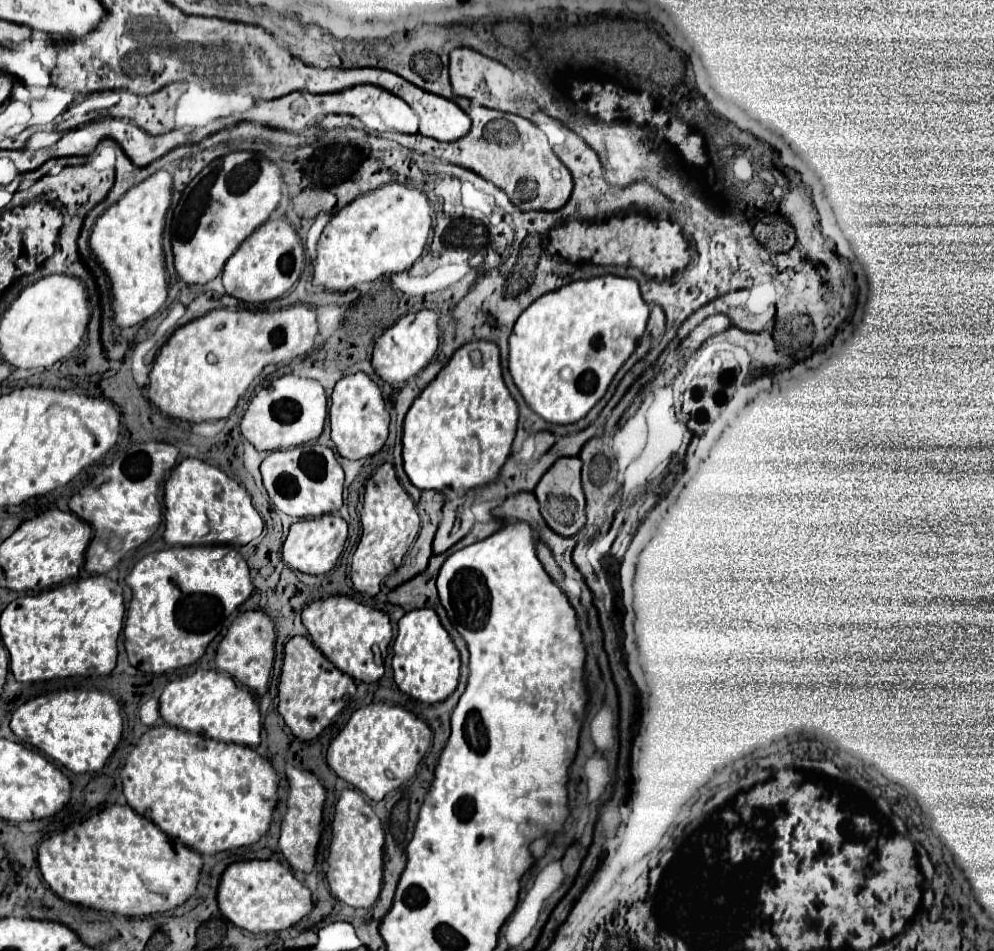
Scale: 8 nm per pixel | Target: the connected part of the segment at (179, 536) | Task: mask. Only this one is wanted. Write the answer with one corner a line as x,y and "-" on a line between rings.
184,458
166,480
164,520
164,542
170,546
242,546
258,538
264,528
264,522
254,510
248,492
234,478
226,476
220,468
200,458

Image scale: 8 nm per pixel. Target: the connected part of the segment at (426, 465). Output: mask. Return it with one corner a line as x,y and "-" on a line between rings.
470,342
464,344
460,350
454,352
454,356
450,358
450,362
440,370
440,374
422,390
422,394
414,400
414,404
410,406
406,418
404,418
404,450
402,450
402,458
404,458
404,470
410,478
410,482
418,488
426,488
426,490
444,490
444,488
452,488
452,490
470,490
470,488
478,488
478,486
486,486
490,482
494,482
500,476
502,466
506,464
510,452
512,452
512,442
516,436
516,422
518,422
518,406
514,402
514,398
510,396
504,378
502,378
502,368
500,368
500,352
498,346
494,342

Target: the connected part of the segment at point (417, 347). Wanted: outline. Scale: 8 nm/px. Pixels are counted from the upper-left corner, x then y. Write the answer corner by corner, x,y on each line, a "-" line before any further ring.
418,310
402,316
392,328
388,328
376,342
372,364
376,374
386,382
404,382
418,374
438,352
440,330
438,330
438,314
434,310

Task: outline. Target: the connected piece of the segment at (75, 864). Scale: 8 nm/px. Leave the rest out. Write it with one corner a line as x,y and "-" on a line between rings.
112,804
82,820
80,824
66,828
62,834
44,840
38,846
38,864
52,892
68,902
124,916
146,916
166,912
182,904
196,890
202,858
196,850
166,836
158,826
136,814
130,806

